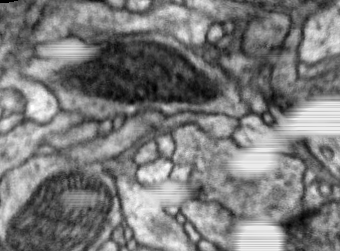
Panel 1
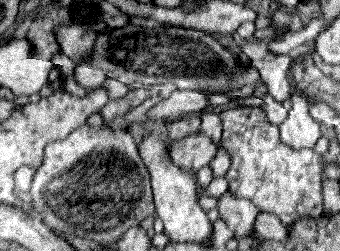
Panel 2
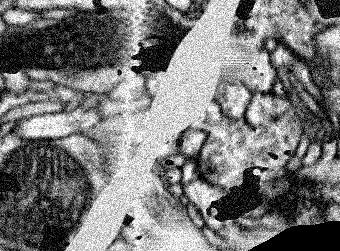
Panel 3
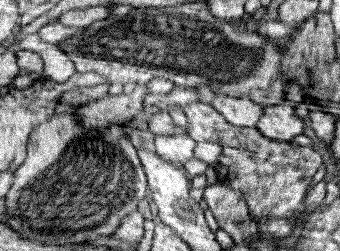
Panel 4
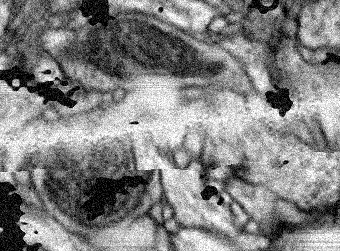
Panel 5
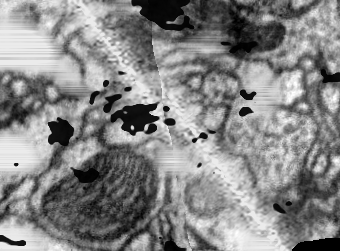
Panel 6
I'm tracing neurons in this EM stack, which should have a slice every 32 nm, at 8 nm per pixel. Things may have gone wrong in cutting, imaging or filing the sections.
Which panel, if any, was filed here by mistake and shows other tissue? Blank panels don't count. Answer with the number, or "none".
none

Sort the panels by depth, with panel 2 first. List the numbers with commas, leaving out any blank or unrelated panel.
2, 5, 1, 4, 6, 3

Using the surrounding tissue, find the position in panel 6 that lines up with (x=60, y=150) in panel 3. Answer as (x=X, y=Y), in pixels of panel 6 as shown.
(x=137, y=157)

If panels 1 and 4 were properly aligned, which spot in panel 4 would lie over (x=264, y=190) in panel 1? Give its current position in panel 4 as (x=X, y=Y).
(x=279, y=182)

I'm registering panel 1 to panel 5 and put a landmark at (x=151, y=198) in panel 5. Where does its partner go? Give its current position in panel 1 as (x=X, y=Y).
(x=111, y=224)

